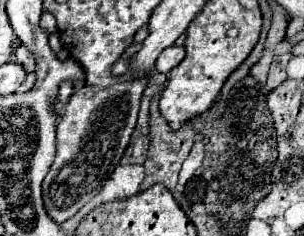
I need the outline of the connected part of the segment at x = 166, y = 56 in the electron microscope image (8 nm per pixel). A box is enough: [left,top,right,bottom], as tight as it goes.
[155,45,185,73]

